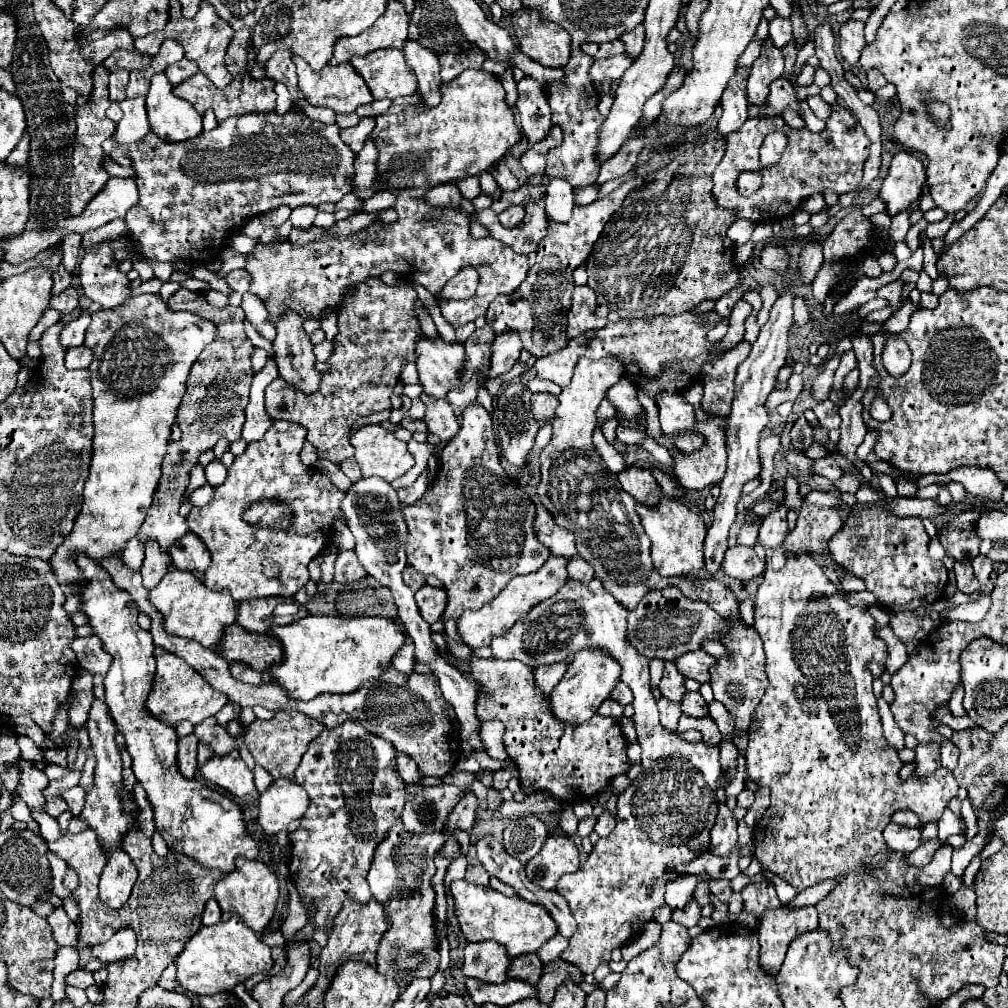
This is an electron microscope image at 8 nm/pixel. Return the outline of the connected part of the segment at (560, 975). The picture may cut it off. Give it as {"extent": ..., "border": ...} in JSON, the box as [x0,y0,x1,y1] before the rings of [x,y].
{"extent":[535,960,581,1004],"border":[[[555,960],[549,962],[547,966],[543,966],[543,974],[541,980],[537,982],[537,990],[539,994],[535,996],[539,1002],[543,1004],[551,1004],[553,1002],[553,992],[557,990],[557,986],[565,980],[573,980],[573,982],[581,982],[581,972],[577,966],[567,964],[563,960]]]}

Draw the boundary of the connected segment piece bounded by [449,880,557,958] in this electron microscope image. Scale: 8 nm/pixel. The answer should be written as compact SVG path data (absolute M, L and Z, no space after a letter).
M455 880L449 886L455 900L455 916L459 920L461 932L469 942L493 940L505 946L511 958L535 952L543 942L551 940L557 934L555 920L547 914L543 906L529 904L521 896L507 898L491 886L471 884L467 880Z

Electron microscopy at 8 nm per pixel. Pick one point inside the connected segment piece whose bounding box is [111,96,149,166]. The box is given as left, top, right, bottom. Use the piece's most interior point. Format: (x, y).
(134, 126)

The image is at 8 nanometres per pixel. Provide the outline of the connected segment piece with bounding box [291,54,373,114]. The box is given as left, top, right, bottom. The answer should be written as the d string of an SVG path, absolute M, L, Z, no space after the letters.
M293 54L293 64L297 66L297 78L299 78L299 90L303 90L307 94L307 102L313 104L313 106L327 106L331 108L333 112L339 112L339 114L349 114L349 112L355 112L357 106L361 104L369 104L373 102L371 98L371 92L367 90L367 84L363 82L363 78L357 74L357 70L349 64L349 62L343 62L339 66L331 66L327 64L325 68L321 68L319 72L311 70L311 66Z

